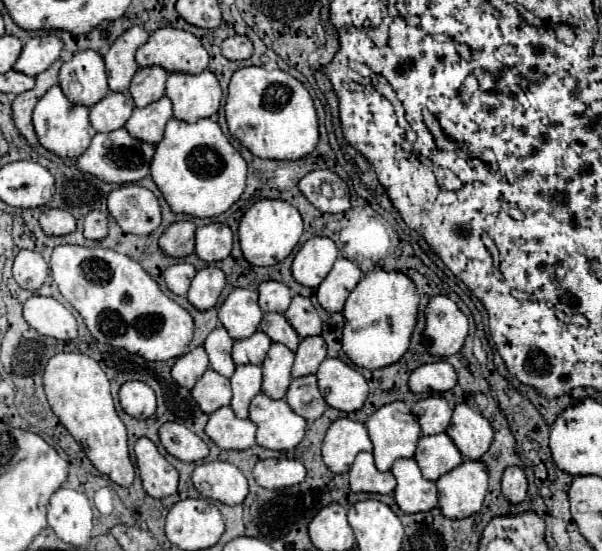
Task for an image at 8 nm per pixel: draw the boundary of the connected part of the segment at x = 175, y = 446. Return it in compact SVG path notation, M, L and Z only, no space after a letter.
M166 422L160 428L160 442L168 450L168 454L184 462L200 462L208 456L206 442L192 430L188 430L184 424Z

